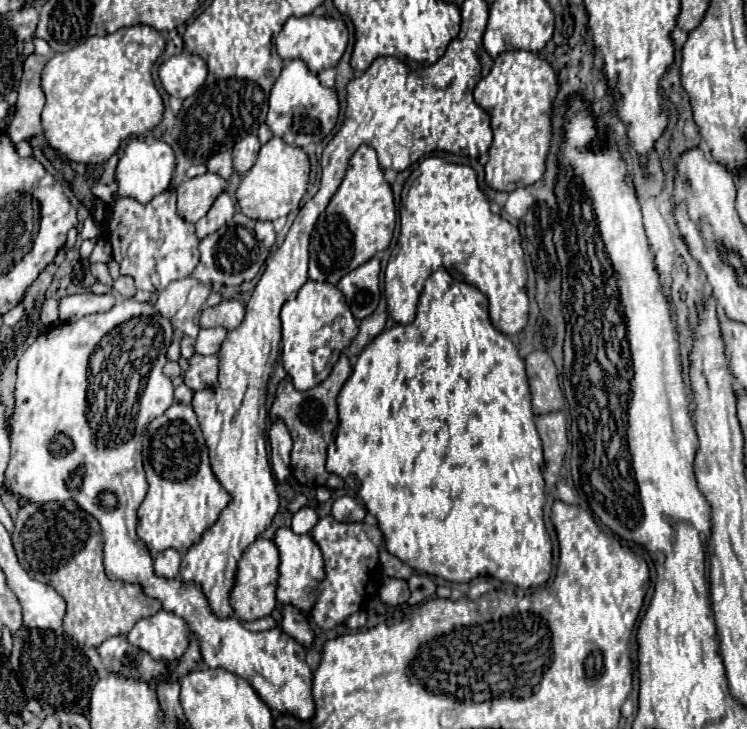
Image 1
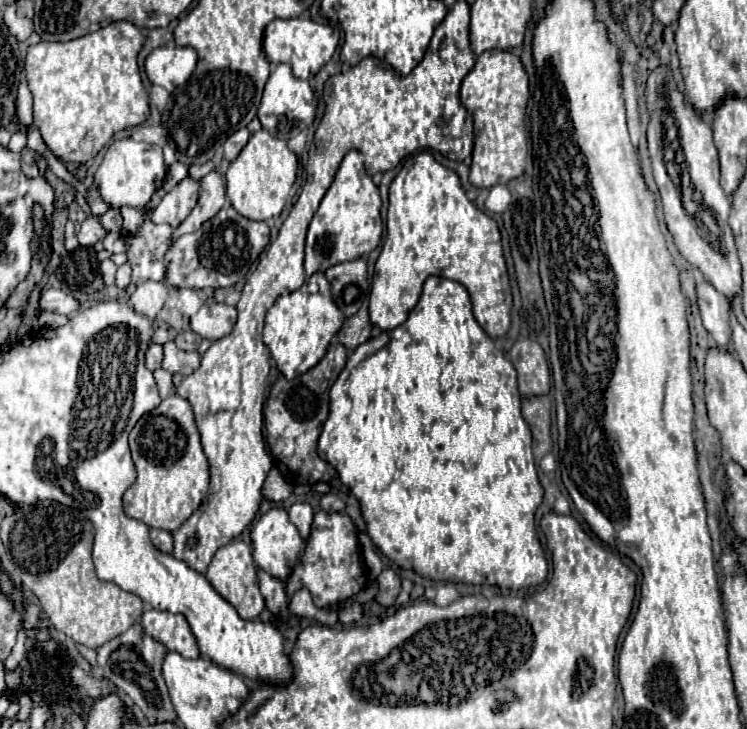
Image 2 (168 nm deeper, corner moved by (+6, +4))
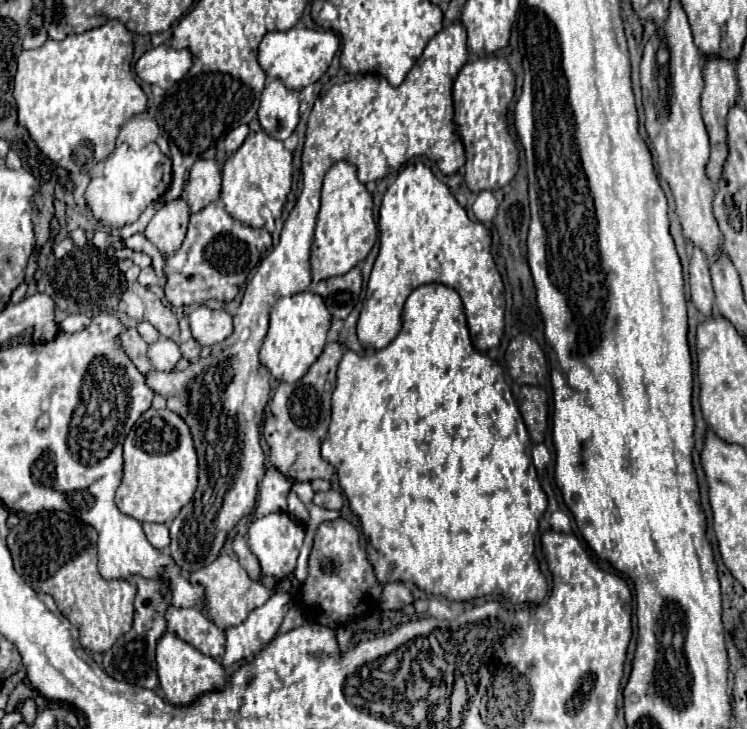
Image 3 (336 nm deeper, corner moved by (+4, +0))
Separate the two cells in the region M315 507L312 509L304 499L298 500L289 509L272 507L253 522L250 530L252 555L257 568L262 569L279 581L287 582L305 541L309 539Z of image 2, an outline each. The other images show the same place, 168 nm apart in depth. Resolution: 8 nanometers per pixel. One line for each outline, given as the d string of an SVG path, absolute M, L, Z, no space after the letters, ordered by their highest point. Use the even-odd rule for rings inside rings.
M304 499L298 500L294 505L287 509L290 516L290 522L300 532L302 540L307 541L312 528L312 522L315 515L315 507L312 509L308 503L304 503Z
M272 507L253 522L250 530L252 555L257 568L262 569L279 581L287 582L305 542L298 529L290 522L290 516L283 507Z

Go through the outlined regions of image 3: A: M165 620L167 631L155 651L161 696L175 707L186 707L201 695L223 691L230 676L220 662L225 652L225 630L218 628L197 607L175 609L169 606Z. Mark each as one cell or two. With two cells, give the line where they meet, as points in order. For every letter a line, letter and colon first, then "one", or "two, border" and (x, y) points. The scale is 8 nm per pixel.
A: two, border (167, 631), (173, 632), (194, 648), (219, 661)

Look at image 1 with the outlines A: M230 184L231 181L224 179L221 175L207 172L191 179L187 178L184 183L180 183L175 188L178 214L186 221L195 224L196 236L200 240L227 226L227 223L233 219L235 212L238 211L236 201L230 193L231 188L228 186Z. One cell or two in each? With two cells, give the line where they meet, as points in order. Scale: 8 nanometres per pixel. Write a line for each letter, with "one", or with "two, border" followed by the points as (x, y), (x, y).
A: two, border (229, 191), (225, 190), (194, 223)

